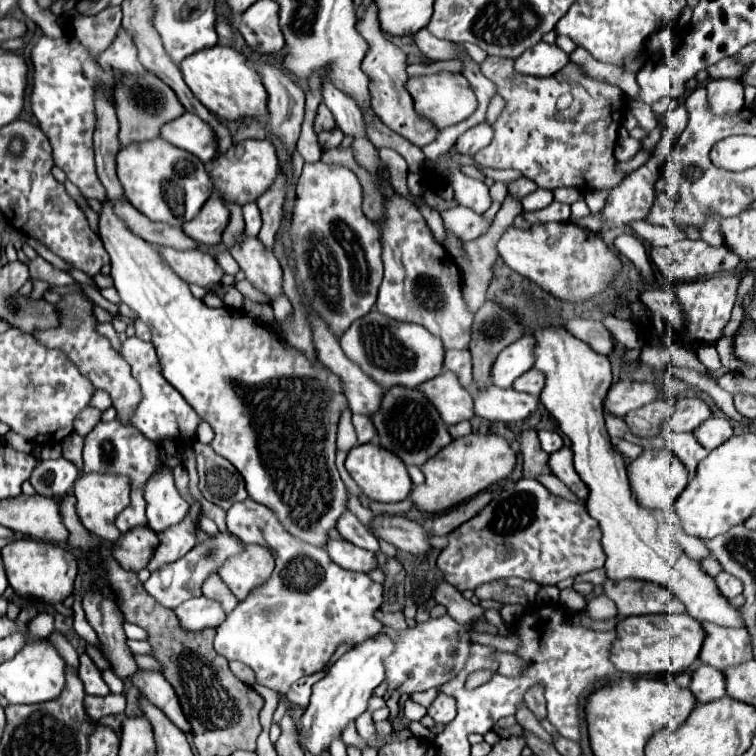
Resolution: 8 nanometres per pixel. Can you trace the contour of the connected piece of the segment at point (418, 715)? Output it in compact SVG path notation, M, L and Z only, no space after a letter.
M407 699L407 703L405 703L405 717L409 719L409 721L421 721L423 719L423 715L425 715L425 707L421 707L421 705L417 705L417 703L413 703L413 701L409 701Z

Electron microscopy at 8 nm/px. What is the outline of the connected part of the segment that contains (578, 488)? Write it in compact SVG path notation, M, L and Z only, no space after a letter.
M563 447L549 455L549 469L557 479L561 479L571 489L573 495L577 495L579 499L587 499L587 485L579 479L577 471L573 469L573 459L571 459L569 447Z

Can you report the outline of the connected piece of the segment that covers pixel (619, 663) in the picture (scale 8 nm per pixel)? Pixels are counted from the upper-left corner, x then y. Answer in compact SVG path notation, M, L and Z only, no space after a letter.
M687 613L679 615L639 615L625 617L617 627L615 651L611 653L611 661L619 671L647 675L647 673L681 673L689 669L699 657L707 633L703 625Z

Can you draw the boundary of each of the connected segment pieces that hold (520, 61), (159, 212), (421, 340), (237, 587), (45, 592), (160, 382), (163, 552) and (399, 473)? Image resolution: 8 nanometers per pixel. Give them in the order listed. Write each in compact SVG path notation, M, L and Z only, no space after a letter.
M539 41L535 47L527 49L515 59L515 71L535 75L535 77L551 77L559 69L569 63L569 55L561 51L557 45L549 45Z
M157 137L151 143L131 143L117 153L117 177L129 203L151 221L181 227L193 219L213 193L213 181L195 155Z
M375 309L363 319L357 319L343 333L341 347L351 361L363 363L363 371L367 371L367 375L371 375L371 379L375 379L383 389L393 385L419 387L443 371L445 349L439 337L431 335L421 325L393 321L385 315L379 315Z
M243 545L243 551L219 567L219 577L231 593L243 601L253 587L265 583L273 571L273 555L263 545Z
M19 539L19 541L5 545L1 549L1 555L3 555L3 565L7 571L9 585L15 589L19 597L31 597L31 599L55 605L73 593L77 561L67 549L59 547L57 543Z
M129 337L121 343L119 355L129 363L131 367L131 375L133 379L141 385L141 403L137 405L137 409L131 413L129 423L139 429L147 439L151 439L153 443L163 443L163 441L173 441L179 443L179 435L181 435L181 443L189 443L191 439L197 437L197 427L203 421L195 409L179 395L179 391L175 391L175 387L171 387L163 375L161 375L161 367L159 367L159 359L155 355L155 349L151 343L145 343L137 337Z
M191 505L189 513L187 513L187 523L179 523L179 527L169 527L167 531L159 533L161 543L159 543L155 555L151 557L149 565L145 567L147 571L153 573L163 565L181 559L197 545L195 531L193 531L193 523L195 523L197 515L199 515L199 505Z
M373 443L353 447L345 459L345 469L349 471L353 481L359 485L363 495L369 497L371 501L397 503L397 501L403 501L413 487L403 461L397 455L391 455L389 451L385 451L383 447L373 445Z

